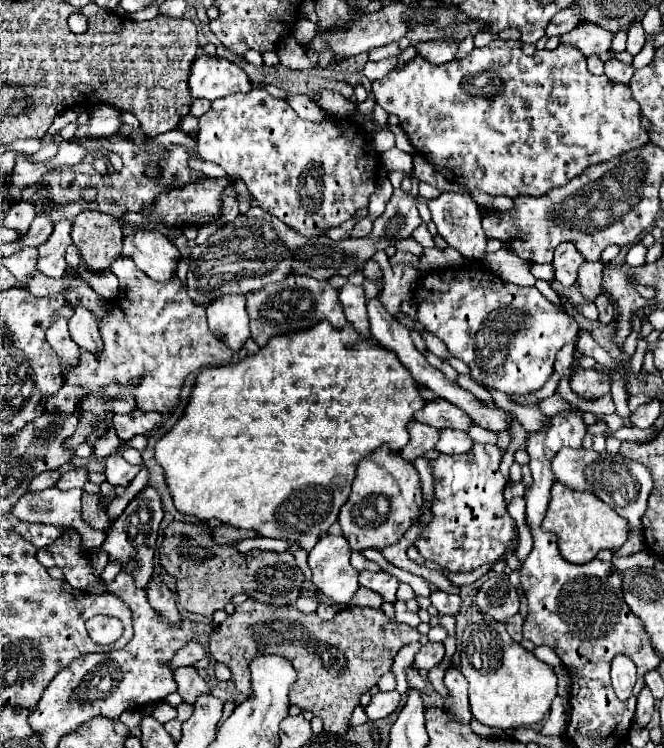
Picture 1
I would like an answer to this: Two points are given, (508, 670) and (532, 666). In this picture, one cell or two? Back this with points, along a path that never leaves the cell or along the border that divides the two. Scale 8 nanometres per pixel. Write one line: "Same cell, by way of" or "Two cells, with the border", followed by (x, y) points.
Same cell, by way of (521, 670)

